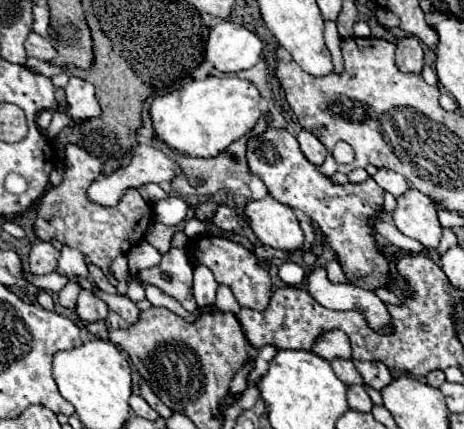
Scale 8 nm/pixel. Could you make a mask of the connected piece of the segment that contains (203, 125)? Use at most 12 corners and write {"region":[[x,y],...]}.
{"region":[[193,80],[153,98],[155,138],[211,158],[255,126],[257,88]]}

